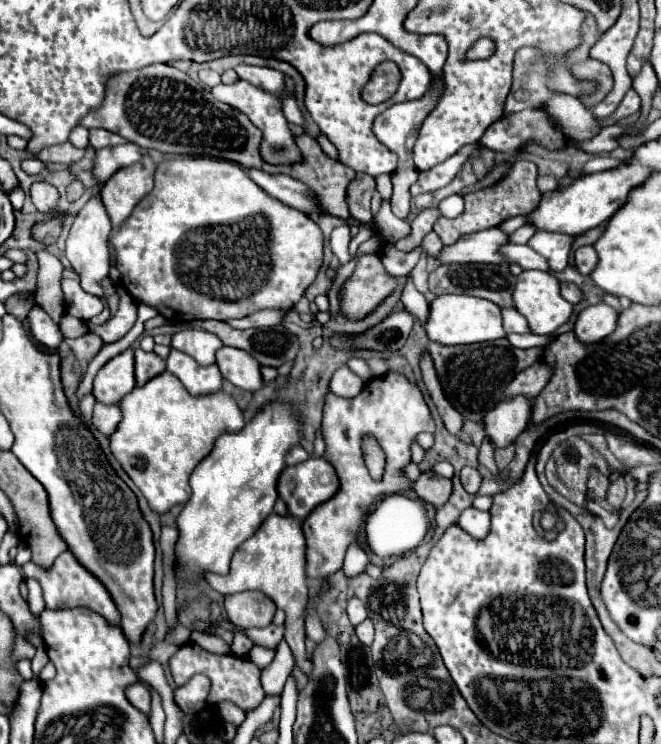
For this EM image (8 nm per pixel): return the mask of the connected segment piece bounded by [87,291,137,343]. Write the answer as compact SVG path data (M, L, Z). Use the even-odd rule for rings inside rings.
M117 291L117 295L119 295L119 311L105 325L93 325L91 321L87 321L87 327L93 333L97 333L105 343L119 341L137 319L137 303L133 301L133 297L125 291Z

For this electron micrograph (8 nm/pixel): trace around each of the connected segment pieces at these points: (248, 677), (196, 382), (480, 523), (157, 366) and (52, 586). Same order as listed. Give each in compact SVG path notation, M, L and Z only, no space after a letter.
M187 643L187 645L181 645L179 651L169 659L169 671L175 679L175 685L181 687L183 685L183 679L191 679L191 675L207 675L209 681L211 681L211 695L209 695L209 709L205 709L201 715L199 715L199 721L203 725L209 725L211 723L211 715L213 715L213 705L217 705L219 701L233 701L237 703L243 711L251 711L255 709L263 697L265 697L265 691L261 687L261 681L259 681L259 675L261 675L261 669L245 659L245 657L235 657L235 655L215 655L215 653L209 653L205 649L201 649L197 643Z
M171 349L167 357L167 371L179 377L179 381L185 385L185 389L191 395L205 395L205 393L215 393L221 389L221 373L215 365L201 367L195 363L193 357Z
M469 507L461 513L459 521L457 521L469 535L473 535L475 539L483 539L489 533L491 527L491 515L489 511L479 511L475 507Z
M135 349L135 377L139 387L145 385L149 379L161 375L163 371L165 371L165 361L159 355Z
M71 551L61 553L55 563L47 569L37 567L33 563L23 565L23 573L27 579L33 578L39 581L41 589L43 589L43 599L45 599L45 607L47 609L73 609L73 607L87 607L95 613L99 613L103 619L107 619L107 623L117 625L119 623L119 611L111 599L111 595L107 593L107 589L103 587L103 583L93 577L87 569L81 567L81 563L73 557Z

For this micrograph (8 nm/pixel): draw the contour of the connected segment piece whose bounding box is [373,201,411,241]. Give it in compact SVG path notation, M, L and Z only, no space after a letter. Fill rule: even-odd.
M381 201L381 207L377 211L377 215L373 217L373 225L375 229L385 237L385 239L403 239L409 235L411 227L409 223L399 223L397 217L391 215L391 205L389 201Z

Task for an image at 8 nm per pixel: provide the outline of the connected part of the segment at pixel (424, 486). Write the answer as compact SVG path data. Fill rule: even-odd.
M425 471L421 477L415 481L413 491L427 503L441 507L447 503L449 495L453 493L453 481L437 475L435 471Z

